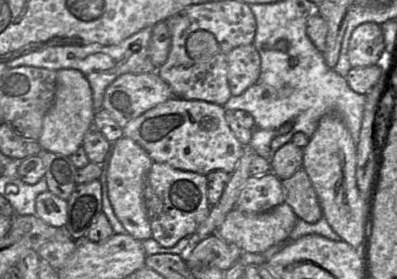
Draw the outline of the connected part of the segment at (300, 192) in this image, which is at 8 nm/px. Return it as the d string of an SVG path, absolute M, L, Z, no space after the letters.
M303 167L291 177L282 180L284 202L296 216L307 223L315 223L323 217L318 197Z

